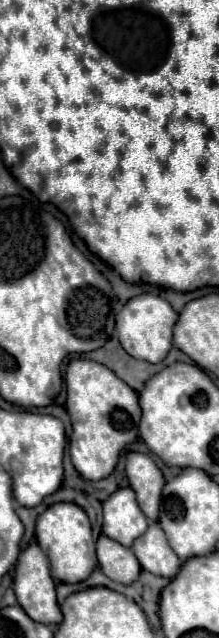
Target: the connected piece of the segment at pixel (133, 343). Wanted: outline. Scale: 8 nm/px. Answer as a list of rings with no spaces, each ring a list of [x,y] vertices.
[[[143,293],[139,297],[133,297],[121,311],[119,311],[119,321],[115,325],[119,341],[123,349],[135,357],[143,359],[149,363],[159,363],[167,357],[171,345],[173,345],[173,327],[177,323],[177,313],[169,305],[169,301],[161,299],[159,295]]]

